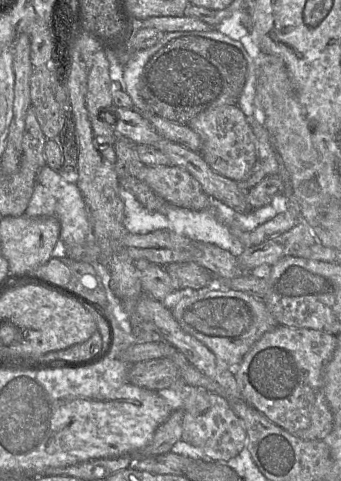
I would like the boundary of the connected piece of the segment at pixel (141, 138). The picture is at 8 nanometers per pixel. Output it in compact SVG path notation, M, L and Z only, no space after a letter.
M112 105L102 112L102 119L112 126L118 136L129 139L135 145L155 145L162 139L149 120L134 108Z

